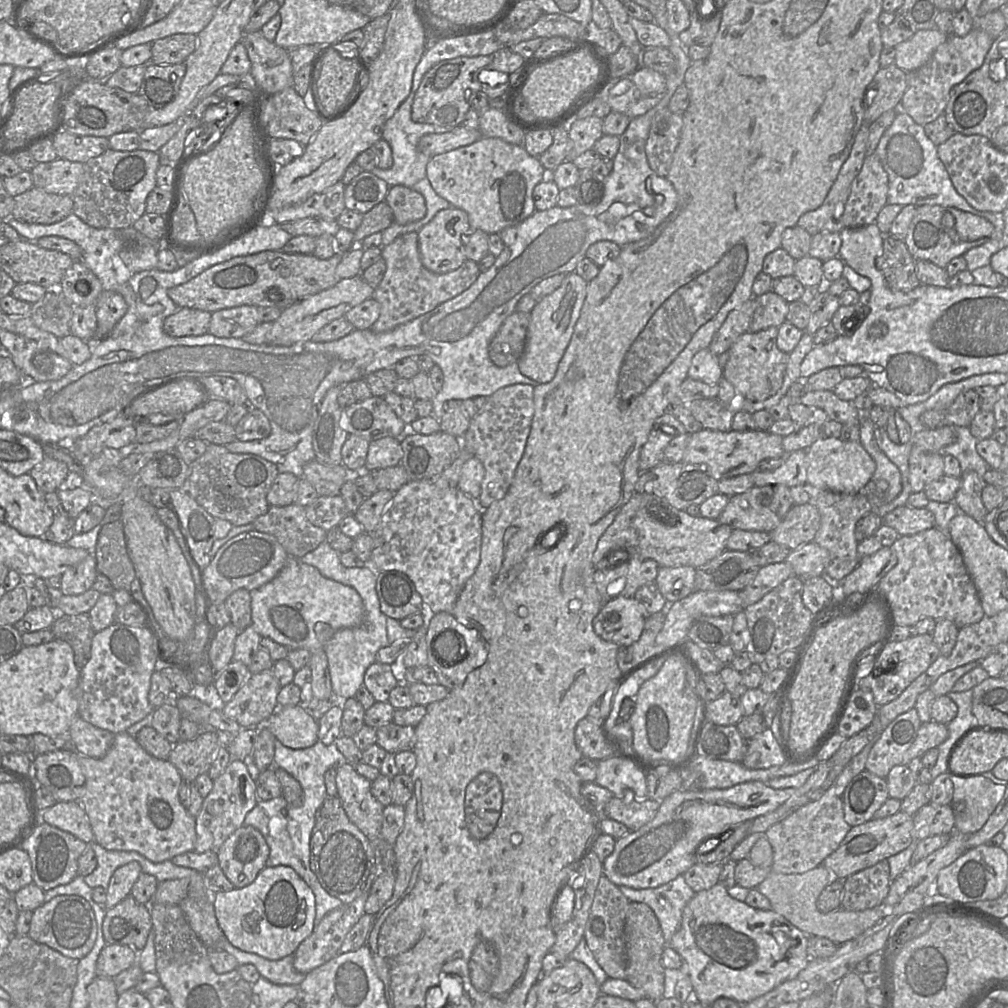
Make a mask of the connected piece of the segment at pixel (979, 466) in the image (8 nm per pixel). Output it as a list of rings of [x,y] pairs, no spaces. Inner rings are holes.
[[[956,426],[957,440],[940,449],[941,455],[953,455],[960,463],[962,472],[973,470],[982,477],[988,470],[989,465],[978,454],[976,444],[979,441],[975,438],[967,426]]]

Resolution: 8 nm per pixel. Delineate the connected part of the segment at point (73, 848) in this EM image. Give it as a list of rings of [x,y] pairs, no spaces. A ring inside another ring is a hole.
[[[41,823],[24,844],[24,850],[31,860],[33,883],[43,891],[68,884],[78,875],[78,858],[87,847],[87,843],[74,835]]]

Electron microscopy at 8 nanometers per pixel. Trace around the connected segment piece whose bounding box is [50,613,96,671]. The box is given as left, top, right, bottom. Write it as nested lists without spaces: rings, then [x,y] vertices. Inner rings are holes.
[[[88,613],[58,614],[50,629],[55,639],[65,641],[72,647],[74,662],[80,671],[90,658],[92,639],[96,633]]]

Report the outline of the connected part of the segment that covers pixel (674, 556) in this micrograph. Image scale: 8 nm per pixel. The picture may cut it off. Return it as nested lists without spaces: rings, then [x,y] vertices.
[[[658,501],[649,510],[640,509],[633,519],[639,535],[638,552],[644,558],[655,560],[660,566],[692,566],[698,568],[726,550],[733,528],[718,519],[692,516],[685,510]]]

